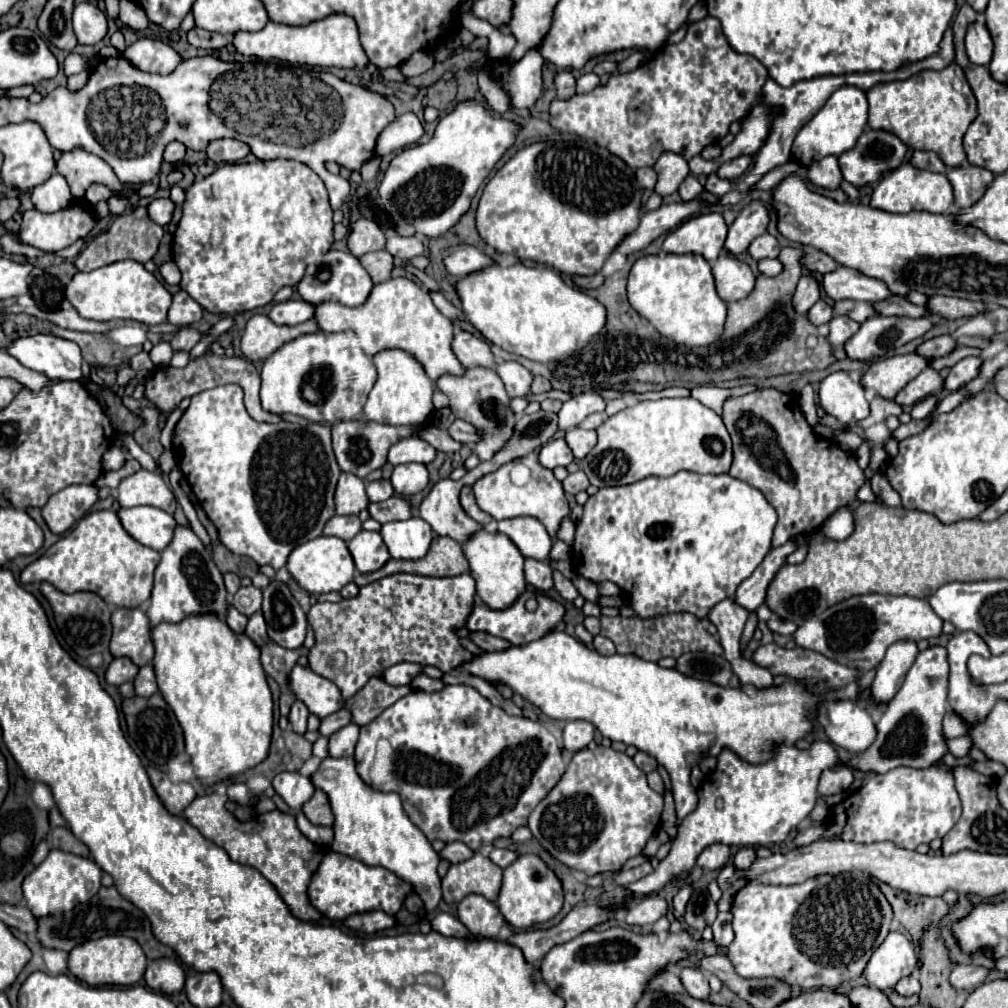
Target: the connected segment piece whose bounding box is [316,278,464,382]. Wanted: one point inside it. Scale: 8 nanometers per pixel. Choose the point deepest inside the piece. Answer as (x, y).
(399, 314)

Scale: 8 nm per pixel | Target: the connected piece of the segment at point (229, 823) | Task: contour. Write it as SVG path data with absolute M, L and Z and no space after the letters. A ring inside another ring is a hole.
M206 794L198 796L186 810L184 816L188 822L192 822L208 840L218 844L228 852L228 856L234 862L248 864L256 868L266 880L270 880L276 890L282 894L284 902L292 910L292 914L304 922L316 922L320 920L320 912L310 904L308 898L308 884L312 874L318 870L326 850L312 844L296 826L296 818L290 814L284 814L280 810L258 814L250 822L238 822L230 816L230 812L224 810L224 804L228 802L226 796L220 794Z

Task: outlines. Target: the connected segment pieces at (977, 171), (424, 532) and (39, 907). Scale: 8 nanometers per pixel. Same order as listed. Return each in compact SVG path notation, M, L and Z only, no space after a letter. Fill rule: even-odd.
M964 164L958 168L950 168L946 172L946 178L954 188L954 206L962 210L980 200L984 190L992 184L994 174L980 166Z
M410 518L410 520L396 520L396 522L386 522L382 524L380 530L388 552L392 558L402 558L402 560L418 560L422 558L430 542L434 538L432 528L428 522L422 518Z
M50 850L46 860L24 880L22 890L34 916L48 916L60 910L70 910L76 904L88 902L100 890L100 868L90 858L68 854L64 850Z

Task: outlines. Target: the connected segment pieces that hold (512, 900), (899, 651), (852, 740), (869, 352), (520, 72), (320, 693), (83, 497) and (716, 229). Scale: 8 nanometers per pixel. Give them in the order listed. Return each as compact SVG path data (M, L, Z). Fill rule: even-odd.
M522 854L504 870L504 880L498 896L498 908L508 924L514 928L530 928L534 924L544 924L552 920L564 904L562 882L552 868L536 854Z
M908 640L896 642L888 648L884 660L876 668L876 678L870 686L872 702L876 702L876 706L886 706L896 696L904 682L904 674L916 660L916 654L918 654L916 644Z
M826 700L818 704L816 722L832 744L860 754L876 738L876 726L868 710L854 700Z
M876 316L868 318L860 330L844 344L848 360L864 362L864 368L884 358L890 350L900 348L932 328L930 318L900 318L900 316Z
M528 50L522 60L510 64L500 62L500 78L512 98L512 108L532 108L542 94L542 56L538 50Z
M298 664L290 672L290 690L320 720L338 712L344 706L342 694L334 682L330 682L330 680L314 674L310 668L304 668Z
M72 484L50 496L42 508L42 516L54 534L70 530L98 500L100 488L96 484Z
M700 214L672 230L662 244L662 250L668 254L700 254L710 262L718 258L726 240L726 232L728 226L722 214Z

